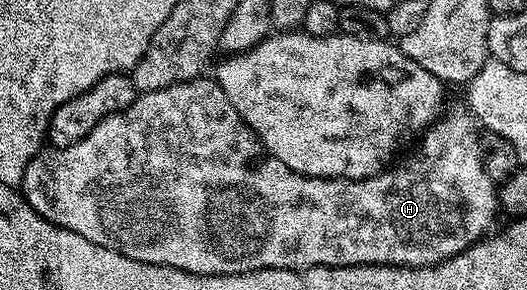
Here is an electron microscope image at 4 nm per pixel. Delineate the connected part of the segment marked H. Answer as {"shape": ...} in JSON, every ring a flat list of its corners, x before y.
{"shape":[[203,76,190,82,160,88,156,92,139,93,137,100,128,104,124,112,116,112,100,120,100,124,96,124,96,128,92,128,92,132,88,132,88,136,84,136,76,144,39,149,26,166,20,180,20,193,26,203,53,226,68,228,68,232,76,232,76,236,84,236,84,240,92,240,92,244,112,248,132,260,140,260,153,266,176,268,189,274,250,274,254,270,299,271,313,266,434,266,437,262,464,252,479,238,487,237,494,217,500,214,496,183,489,178,481,162,480,130,475,119,466,112,448,114,439,117,421,135,422,143,420,138,413,147,414,155,403,166,391,165,381,174,364,180,309,178,292,172,288,164,280,164,276,156,268,153,262,147,262,141,252,132,252,128,244,124,240,112,232,108,228,96,224,96,224,88,220,88,220,84,213,77]]}

